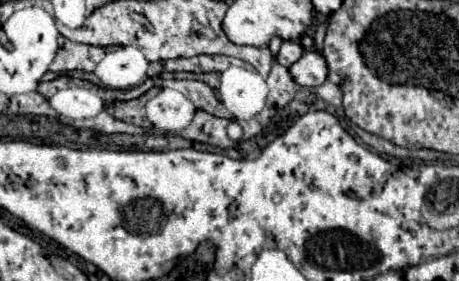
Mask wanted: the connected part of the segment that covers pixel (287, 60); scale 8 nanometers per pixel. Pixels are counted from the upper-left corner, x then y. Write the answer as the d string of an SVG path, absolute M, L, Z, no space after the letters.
M288 41L288 43L282 43L276 61L278 61L280 65L284 65L284 67L290 67L290 65L296 63L302 55L304 55L302 45L300 45L298 41Z

